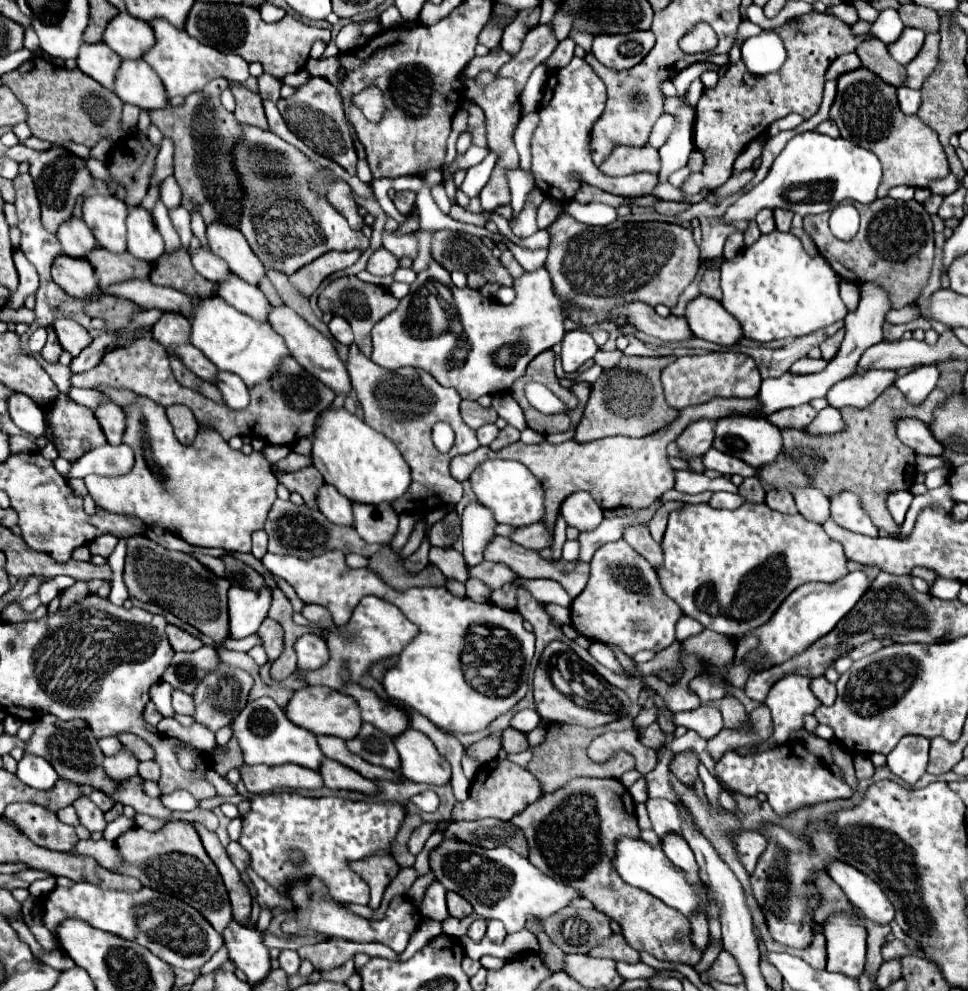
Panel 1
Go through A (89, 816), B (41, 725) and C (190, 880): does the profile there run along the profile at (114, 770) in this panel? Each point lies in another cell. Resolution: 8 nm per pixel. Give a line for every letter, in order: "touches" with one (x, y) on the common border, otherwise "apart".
A: apart
B: touches (105, 771)
C: apart

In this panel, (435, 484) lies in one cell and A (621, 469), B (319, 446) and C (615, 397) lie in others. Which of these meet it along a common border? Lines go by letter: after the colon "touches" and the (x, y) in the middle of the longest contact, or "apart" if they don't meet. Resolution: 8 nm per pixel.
A: touches (453, 459)
B: touches (397, 450)
C: apart

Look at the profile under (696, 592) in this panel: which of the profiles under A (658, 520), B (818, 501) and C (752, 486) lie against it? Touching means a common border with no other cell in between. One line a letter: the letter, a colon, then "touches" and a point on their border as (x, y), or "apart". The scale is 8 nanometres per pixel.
A: touches (667, 521)
B: touches (809, 519)
C: touches (754, 502)

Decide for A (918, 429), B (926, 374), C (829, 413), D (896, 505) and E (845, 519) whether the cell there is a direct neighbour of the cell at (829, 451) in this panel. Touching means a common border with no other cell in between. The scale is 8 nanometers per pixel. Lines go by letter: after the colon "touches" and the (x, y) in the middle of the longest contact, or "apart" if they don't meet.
A: touches (898, 436)
B: touches (906, 399)
C: touches (823, 433)
D: touches (888, 507)
E: touches (862, 504)

